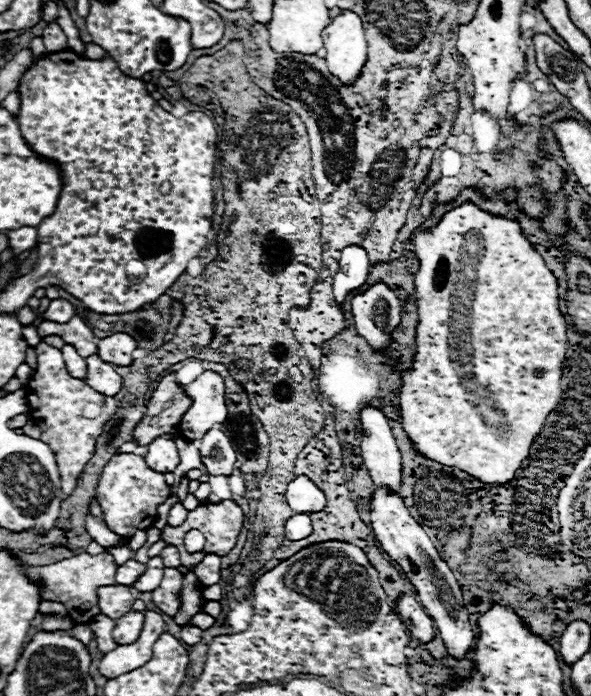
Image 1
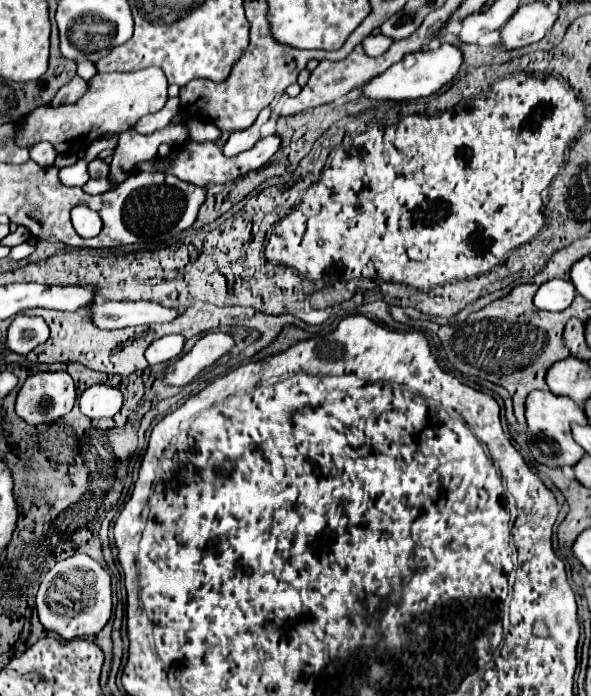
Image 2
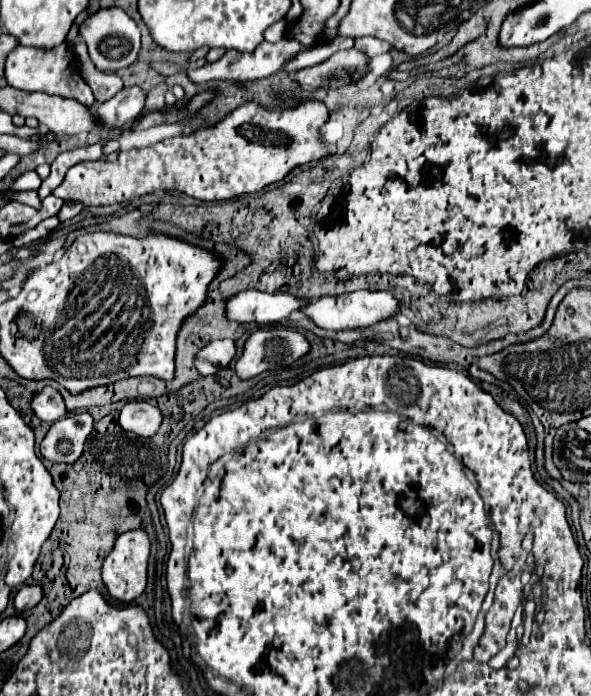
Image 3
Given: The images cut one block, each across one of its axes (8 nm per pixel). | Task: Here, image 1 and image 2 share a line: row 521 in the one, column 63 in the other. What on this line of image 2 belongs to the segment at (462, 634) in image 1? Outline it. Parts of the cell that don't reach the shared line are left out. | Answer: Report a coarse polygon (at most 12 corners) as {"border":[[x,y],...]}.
{"border":[[36,372],[16,398],[28,424],[54,422],[76,402],[68,372]]}

